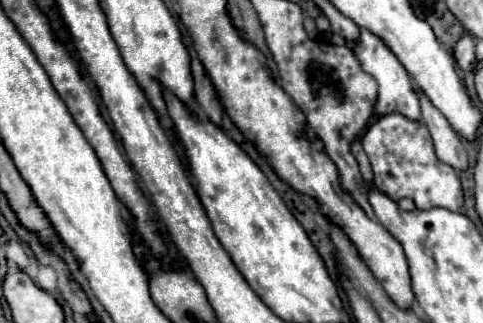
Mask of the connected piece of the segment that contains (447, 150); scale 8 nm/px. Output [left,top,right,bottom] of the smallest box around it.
[415,87,467,169]

